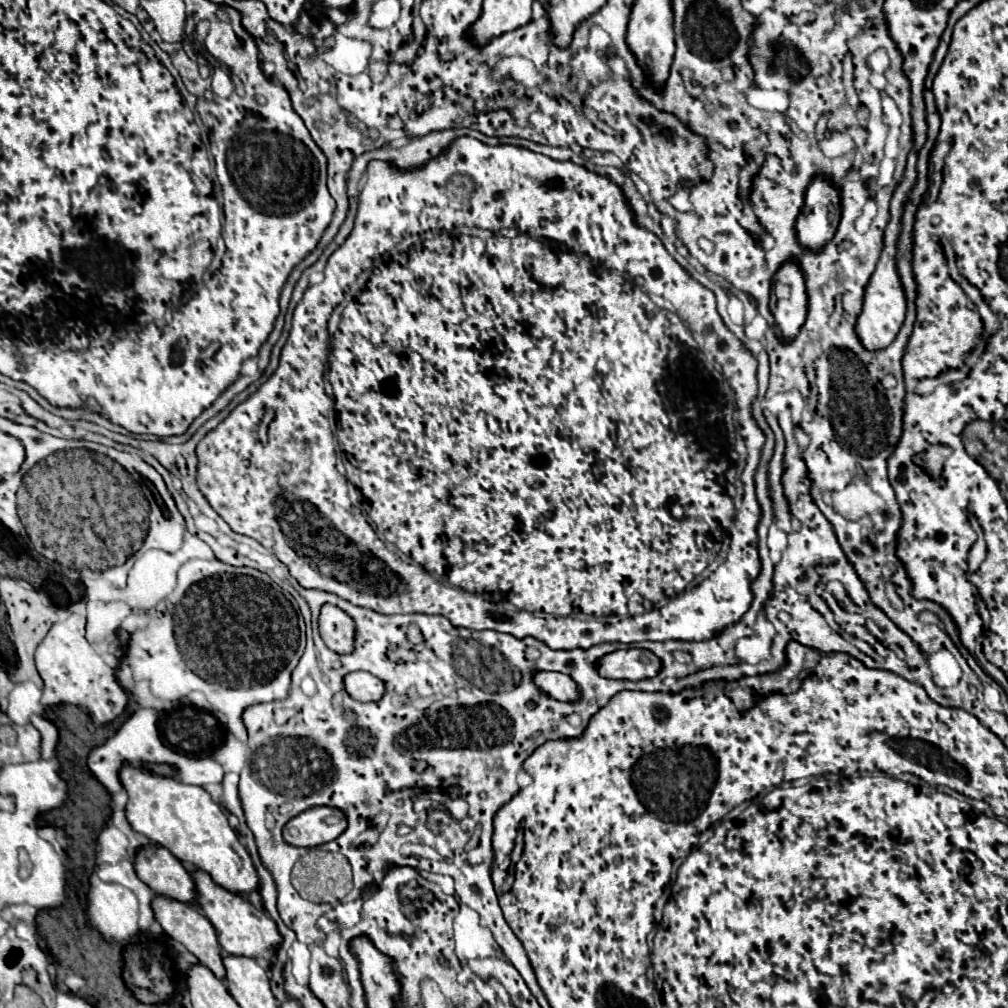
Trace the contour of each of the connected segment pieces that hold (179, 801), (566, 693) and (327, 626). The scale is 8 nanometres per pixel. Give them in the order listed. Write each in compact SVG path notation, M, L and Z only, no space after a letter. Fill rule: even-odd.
M124 766L120 780L128 790L128 822L138 834L144 834L148 840L170 850L182 864L208 872L214 882L220 882L220 886L234 894L250 894L260 888L260 878L248 850L230 828L224 808L220 808L202 786L154 776L132 766Z
M556 672L536 674L536 686L540 686L540 690L544 690L546 694L560 702L574 702L580 698L580 688L568 674Z
M332 604L322 606L318 624L320 624L320 636L332 652L336 654L354 652L356 624L344 610Z

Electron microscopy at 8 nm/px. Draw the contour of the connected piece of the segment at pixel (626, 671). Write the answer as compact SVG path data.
M626 648L600 658L600 676L620 680L646 680L658 676L662 660L650 650Z

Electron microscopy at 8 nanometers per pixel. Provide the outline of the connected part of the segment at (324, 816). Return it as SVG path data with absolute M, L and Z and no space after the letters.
M314 806L284 826L284 840L300 848L312 848L338 838L346 828L348 820L340 808Z

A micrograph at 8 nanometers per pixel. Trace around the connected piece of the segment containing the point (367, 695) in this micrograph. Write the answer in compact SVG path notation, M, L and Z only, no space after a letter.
M352 672L344 678L344 686L354 700L372 702L384 696L384 682L370 672Z

